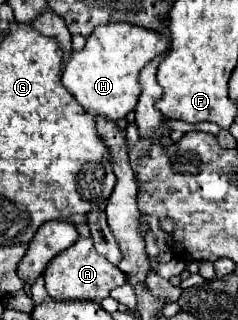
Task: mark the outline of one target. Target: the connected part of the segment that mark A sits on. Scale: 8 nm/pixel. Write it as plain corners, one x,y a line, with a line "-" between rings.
79,238
71,248
57,254
49,262
43,278
45,278
45,288
47,288
49,296
57,302
85,300
85,302
97,302
99,304
103,298
109,296
109,292
113,288
125,284
125,274
115,264
111,264
105,256
99,256
95,252
91,238

